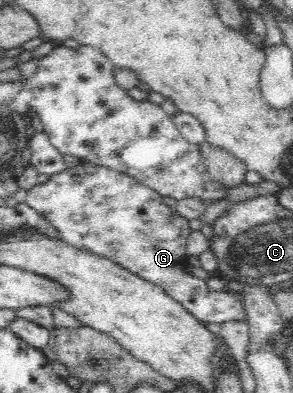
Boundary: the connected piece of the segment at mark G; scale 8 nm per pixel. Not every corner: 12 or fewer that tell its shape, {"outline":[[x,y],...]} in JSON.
{"outline":[[81,160],[26,203],[62,242],[161,287],[198,321],[246,320],[184,272],[188,220]]}

